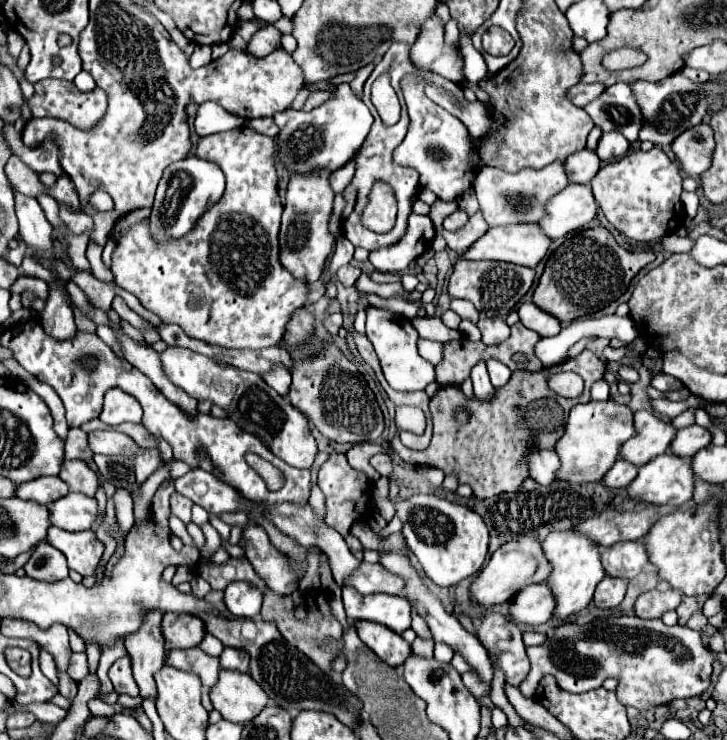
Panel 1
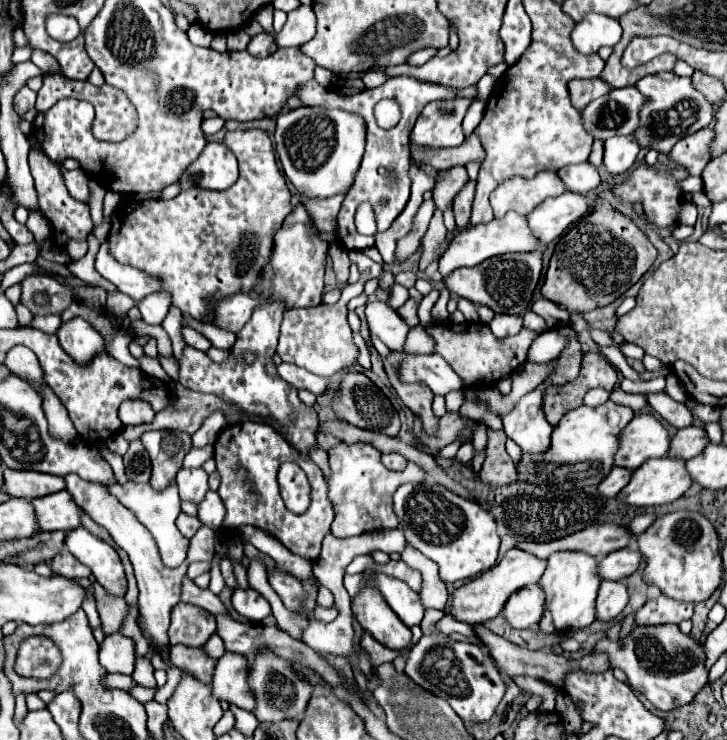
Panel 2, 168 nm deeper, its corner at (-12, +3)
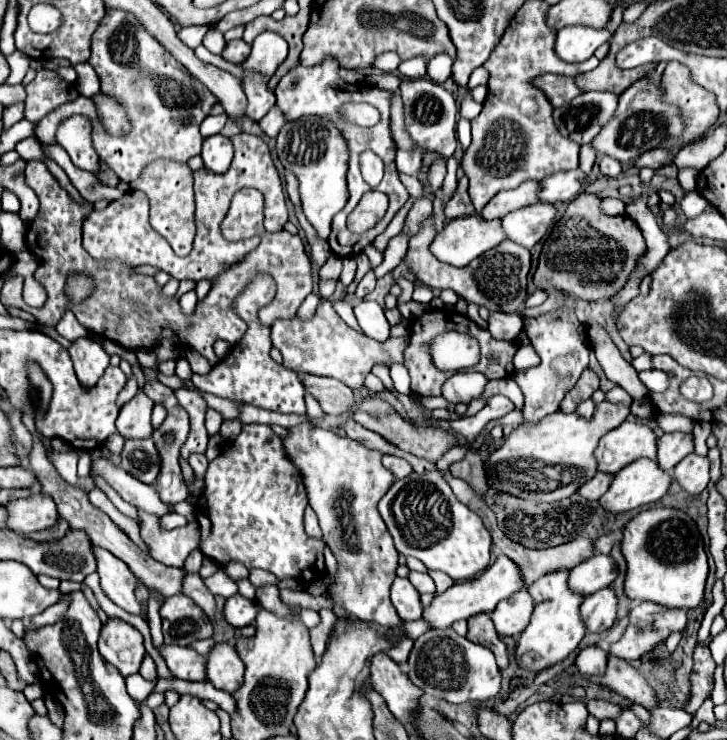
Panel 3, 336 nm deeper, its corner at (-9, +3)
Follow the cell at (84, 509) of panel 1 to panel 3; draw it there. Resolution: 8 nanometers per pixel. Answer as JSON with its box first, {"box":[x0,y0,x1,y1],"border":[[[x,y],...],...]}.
{"box":[5,493,59,533],"border":[[[33,493],[27,499],[15,499],[13,503],[5,505],[7,509],[7,529],[21,531],[21,533],[33,533],[47,527],[53,527],[59,513],[49,495]]]}

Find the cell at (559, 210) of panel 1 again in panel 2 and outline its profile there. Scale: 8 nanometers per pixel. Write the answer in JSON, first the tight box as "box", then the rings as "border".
{"box":[528,191,594,245],"border":[[[566,191],[560,197],[552,197],[540,203],[540,207],[528,215],[528,225],[540,243],[548,245],[560,237],[574,221],[580,221],[584,215],[588,215],[592,207],[594,203],[586,195]]]}

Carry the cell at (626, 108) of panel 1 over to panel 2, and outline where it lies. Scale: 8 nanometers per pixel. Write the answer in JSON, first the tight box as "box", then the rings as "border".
{"box":[584,87,644,139],"border":[[[636,87],[612,89],[608,95],[594,99],[584,111],[584,127],[594,139],[608,139],[614,135],[632,135],[640,127],[640,111],[644,95]]]}

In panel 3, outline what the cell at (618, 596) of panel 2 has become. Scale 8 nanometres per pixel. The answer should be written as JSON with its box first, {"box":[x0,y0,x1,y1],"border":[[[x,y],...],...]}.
{"box":[579,587,617,633],"border":[[[611,587],[601,589],[601,591],[585,597],[579,611],[581,611],[581,621],[583,621],[585,629],[591,633],[601,633],[615,623],[617,597]]]}

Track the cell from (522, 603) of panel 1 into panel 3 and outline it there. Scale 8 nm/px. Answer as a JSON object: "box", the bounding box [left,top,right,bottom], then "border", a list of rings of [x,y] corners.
{"box":[491,589,533,637],"border":[[[521,589],[513,593],[509,599],[503,599],[495,611],[491,613],[491,621],[495,625],[495,631],[505,637],[517,637],[529,623],[533,613],[533,599],[527,589]]]}

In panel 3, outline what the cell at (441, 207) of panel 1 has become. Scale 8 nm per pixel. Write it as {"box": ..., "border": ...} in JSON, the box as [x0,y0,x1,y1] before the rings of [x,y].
{"box":[429,157,447,189],"border":[[[439,157],[439,159],[431,165],[431,169],[429,169],[429,181],[431,181],[433,189],[439,189],[441,183],[443,183],[443,179],[445,179],[445,173],[447,173],[445,163],[447,163],[447,157]]]}

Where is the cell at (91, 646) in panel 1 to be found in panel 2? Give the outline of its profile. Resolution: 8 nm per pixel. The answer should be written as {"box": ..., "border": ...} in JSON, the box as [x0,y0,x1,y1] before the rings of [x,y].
{"box":[92,585,126,635],"border":[[[92,585],[94,595],[96,595],[96,605],[102,621],[102,631],[104,635],[112,635],[118,631],[124,613],[126,613],[126,601],[122,595],[112,595],[108,593],[102,585]]]}

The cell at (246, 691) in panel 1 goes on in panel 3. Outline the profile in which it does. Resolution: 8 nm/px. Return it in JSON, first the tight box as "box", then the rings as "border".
{"box":[207,643,243,693],"border":[[[215,643],[207,655],[207,679],[227,693],[233,693],[243,683],[243,661],[229,643]]]}

